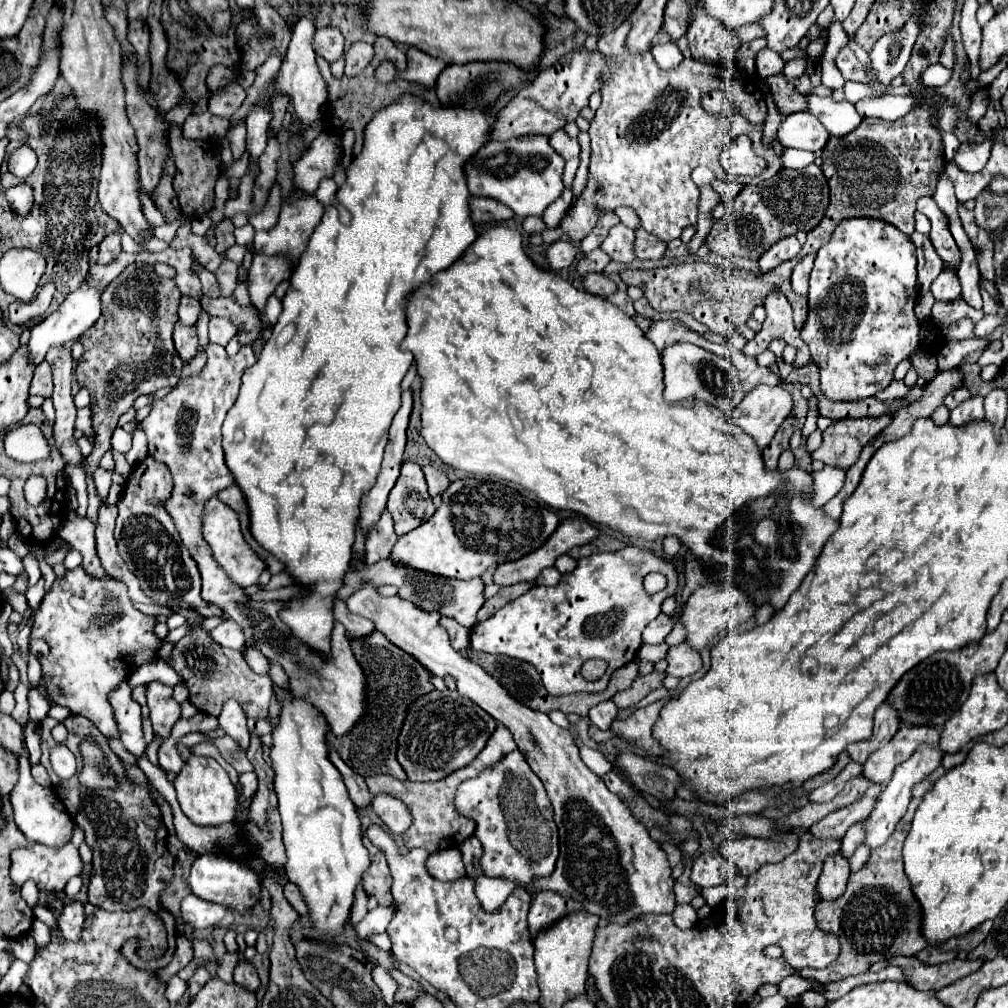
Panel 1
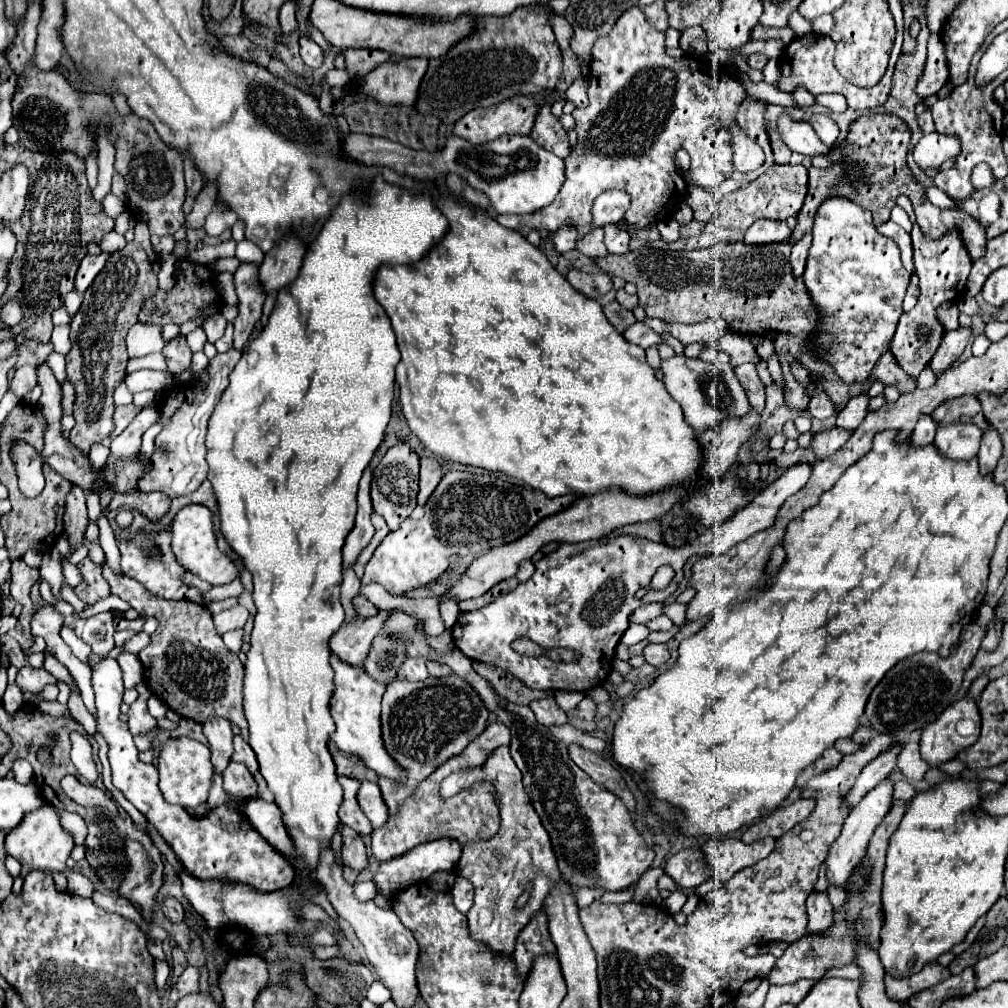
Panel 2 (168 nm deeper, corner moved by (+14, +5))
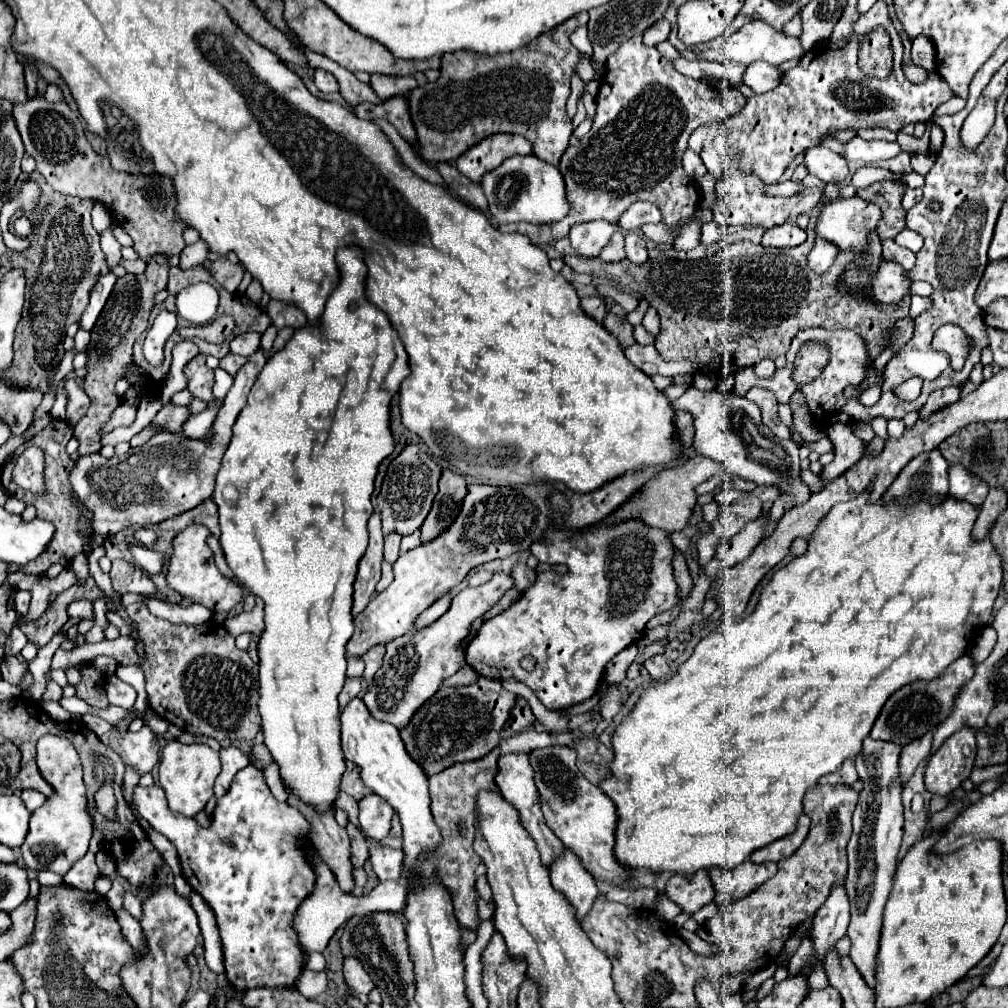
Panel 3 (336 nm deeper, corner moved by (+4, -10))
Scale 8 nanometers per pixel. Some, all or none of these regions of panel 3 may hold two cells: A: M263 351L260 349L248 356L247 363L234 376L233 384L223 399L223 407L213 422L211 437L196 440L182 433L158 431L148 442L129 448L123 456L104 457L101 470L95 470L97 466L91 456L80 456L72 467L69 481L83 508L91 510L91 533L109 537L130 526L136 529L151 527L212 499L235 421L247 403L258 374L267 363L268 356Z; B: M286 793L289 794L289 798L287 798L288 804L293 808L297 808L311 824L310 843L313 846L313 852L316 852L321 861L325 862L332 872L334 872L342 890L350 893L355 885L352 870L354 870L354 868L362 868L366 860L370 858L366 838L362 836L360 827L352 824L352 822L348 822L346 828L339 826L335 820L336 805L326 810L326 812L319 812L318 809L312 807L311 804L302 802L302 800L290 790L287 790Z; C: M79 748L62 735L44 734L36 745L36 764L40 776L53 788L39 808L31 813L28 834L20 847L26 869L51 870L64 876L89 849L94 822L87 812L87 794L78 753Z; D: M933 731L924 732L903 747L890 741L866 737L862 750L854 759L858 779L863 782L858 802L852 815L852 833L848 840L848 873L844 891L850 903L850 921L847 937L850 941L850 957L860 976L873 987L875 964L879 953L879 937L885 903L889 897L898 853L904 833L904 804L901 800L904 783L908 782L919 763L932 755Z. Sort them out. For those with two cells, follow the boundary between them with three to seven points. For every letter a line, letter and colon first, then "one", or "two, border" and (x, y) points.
A: one
B: two, border (345, 828), (349, 839), (349, 861), (354, 867)
C: one
D: two, border (904, 747), (900, 752), (898, 762), (898, 770), (903, 783)

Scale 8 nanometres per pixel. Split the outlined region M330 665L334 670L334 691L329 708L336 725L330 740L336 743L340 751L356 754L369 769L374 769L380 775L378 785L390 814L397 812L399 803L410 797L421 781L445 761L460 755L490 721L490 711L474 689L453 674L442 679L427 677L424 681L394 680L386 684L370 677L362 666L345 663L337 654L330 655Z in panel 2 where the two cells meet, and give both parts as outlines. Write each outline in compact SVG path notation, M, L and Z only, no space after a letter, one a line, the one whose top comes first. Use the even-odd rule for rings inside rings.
M337 654L330 655L330 665L334 670L334 691L329 708L336 725L330 734L330 740L336 743L340 751L356 754L369 769L374 769L380 776L405 782L406 770L401 769L400 764L395 763L394 758L387 753L381 735L382 697L388 684L370 677L362 666L345 663Z
M453 674L442 679L427 677L418 682L390 682L382 697L381 735L387 753L406 770L406 781L396 782L380 776L378 785L389 813L397 812L399 803L410 797L417 785L445 761L460 755L485 730L489 719L490 711L474 689Z

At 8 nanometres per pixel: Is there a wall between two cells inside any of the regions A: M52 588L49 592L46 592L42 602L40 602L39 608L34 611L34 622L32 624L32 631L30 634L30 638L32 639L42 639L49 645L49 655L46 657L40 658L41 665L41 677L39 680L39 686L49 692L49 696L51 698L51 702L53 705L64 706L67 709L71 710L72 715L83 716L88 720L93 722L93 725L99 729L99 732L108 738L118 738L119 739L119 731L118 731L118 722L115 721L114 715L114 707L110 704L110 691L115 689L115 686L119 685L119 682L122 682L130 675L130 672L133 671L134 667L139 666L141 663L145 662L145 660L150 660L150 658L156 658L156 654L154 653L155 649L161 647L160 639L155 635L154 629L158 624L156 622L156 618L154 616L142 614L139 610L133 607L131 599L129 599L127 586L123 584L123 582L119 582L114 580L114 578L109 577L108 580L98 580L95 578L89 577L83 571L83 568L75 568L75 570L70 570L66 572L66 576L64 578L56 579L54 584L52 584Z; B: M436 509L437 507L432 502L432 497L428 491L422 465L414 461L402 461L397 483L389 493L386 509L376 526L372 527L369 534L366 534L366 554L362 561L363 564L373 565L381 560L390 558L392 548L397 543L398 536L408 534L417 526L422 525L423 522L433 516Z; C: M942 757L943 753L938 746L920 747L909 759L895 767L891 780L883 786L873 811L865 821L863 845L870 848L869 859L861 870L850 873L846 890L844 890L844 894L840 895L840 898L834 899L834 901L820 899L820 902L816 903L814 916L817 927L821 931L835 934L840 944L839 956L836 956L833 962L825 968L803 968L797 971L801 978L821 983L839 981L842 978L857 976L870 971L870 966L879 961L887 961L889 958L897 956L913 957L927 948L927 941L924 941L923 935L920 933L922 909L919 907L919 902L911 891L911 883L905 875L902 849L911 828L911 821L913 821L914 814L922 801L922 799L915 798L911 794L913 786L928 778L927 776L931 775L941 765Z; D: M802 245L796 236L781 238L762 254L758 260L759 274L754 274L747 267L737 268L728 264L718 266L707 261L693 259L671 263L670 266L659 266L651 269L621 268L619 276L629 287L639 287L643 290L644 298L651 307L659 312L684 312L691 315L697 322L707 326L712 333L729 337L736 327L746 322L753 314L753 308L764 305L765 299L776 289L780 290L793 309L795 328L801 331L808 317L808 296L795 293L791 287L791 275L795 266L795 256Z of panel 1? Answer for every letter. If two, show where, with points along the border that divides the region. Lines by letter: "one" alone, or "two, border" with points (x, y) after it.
A: one
B: two, border (386, 508), (393, 521), (393, 530), (398, 535)
C: two, border (914, 797), (908, 803), (906, 810), (887, 838), (887, 841), (871, 851)
D: two, border (794, 258), (791, 257), (770, 269), (761, 271)

